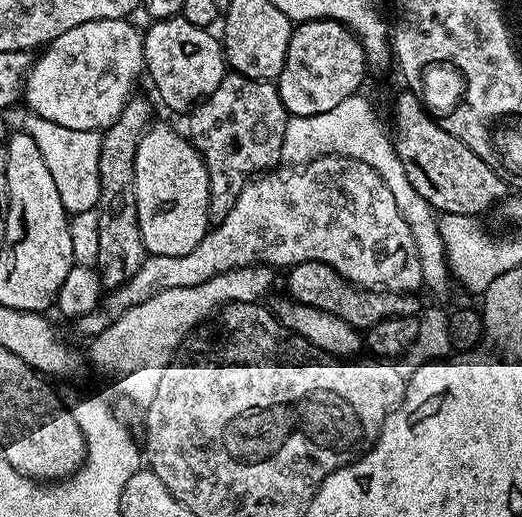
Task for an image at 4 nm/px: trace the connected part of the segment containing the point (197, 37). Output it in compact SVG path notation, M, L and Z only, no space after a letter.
M183 16L149 23L144 37L144 66L146 76L152 79L160 100L172 112L187 113L189 109L206 99L223 82L226 61L221 41L211 35L209 29L186 22Z

